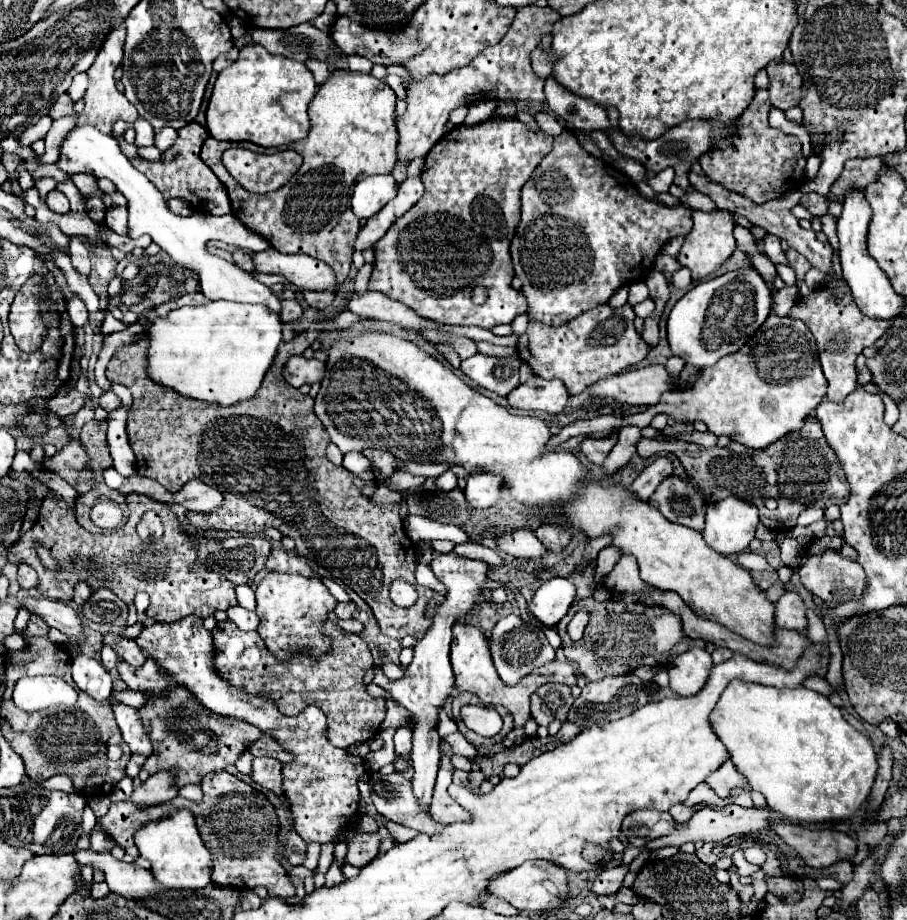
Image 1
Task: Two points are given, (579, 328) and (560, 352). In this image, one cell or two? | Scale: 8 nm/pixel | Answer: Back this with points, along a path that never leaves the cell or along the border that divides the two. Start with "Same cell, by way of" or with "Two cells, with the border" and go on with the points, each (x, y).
Same cell, by way of (580, 343)

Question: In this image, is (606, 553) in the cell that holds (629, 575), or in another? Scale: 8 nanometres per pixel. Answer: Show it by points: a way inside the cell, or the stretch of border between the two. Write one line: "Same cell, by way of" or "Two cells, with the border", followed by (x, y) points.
Two cells, with the border (603, 586), (604, 579), (608, 577), (609, 572), (611, 572), (613, 566), (615, 566), (615, 564), (619, 561), (619, 558), (621, 558), (622, 555)

